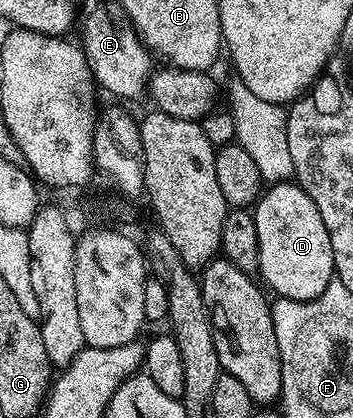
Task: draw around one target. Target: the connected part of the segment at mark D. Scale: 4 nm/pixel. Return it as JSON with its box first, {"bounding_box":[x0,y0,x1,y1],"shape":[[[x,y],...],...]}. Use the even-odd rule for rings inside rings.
{"bounding_box":[252,182,335,303],"shape":[[[296,182],[274,183],[262,190],[252,212],[259,241],[257,271],[265,278],[264,286],[273,290],[274,296],[299,303],[318,299],[335,278],[335,272],[331,237],[319,209],[315,209],[315,201]]]}

